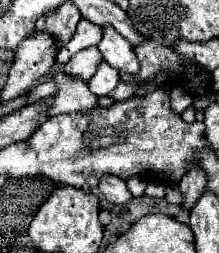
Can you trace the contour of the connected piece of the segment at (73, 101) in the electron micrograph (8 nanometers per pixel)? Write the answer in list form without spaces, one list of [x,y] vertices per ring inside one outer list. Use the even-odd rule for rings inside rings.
[[[55,72],[53,80],[57,82],[59,90],[55,92],[55,102],[49,108],[51,116],[59,114],[91,114],[99,108],[97,96],[89,92],[89,86],[81,80],[69,82],[65,72]]]

